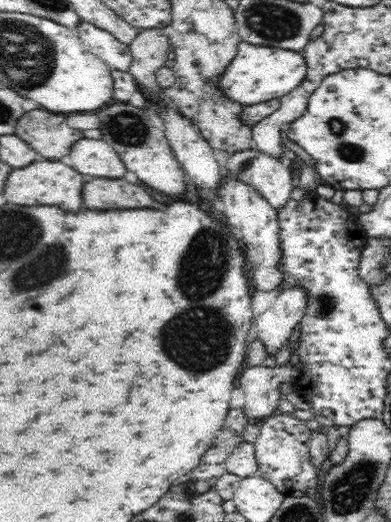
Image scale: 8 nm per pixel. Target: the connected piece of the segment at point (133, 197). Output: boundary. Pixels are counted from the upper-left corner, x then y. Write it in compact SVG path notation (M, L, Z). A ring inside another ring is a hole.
M93 178L83 187L83 203L87 209L163 209L165 203L157 203L147 189L138 183L127 182L125 178Z

